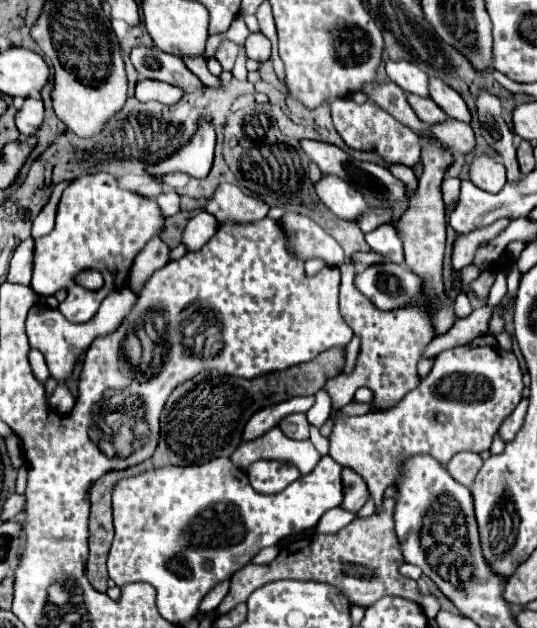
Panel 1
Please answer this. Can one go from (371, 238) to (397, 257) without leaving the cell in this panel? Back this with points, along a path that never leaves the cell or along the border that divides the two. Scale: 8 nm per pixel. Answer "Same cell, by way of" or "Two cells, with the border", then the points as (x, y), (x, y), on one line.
Same cell, by way of (387, 244)

